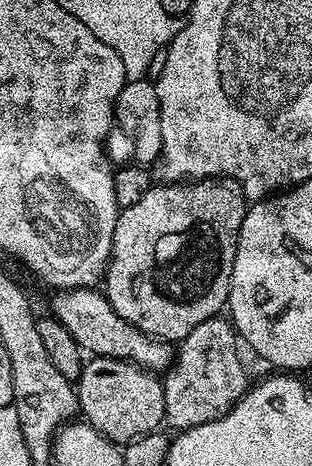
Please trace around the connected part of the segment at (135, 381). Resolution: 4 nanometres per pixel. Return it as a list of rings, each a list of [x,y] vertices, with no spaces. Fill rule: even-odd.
[[[89,358],[74,386],[83,422],[98,429],[98,433],[117,445],[141,439],[165,422],[164,384],[153,372],[145,371],[137,363],[127,363],[121,359]]]

